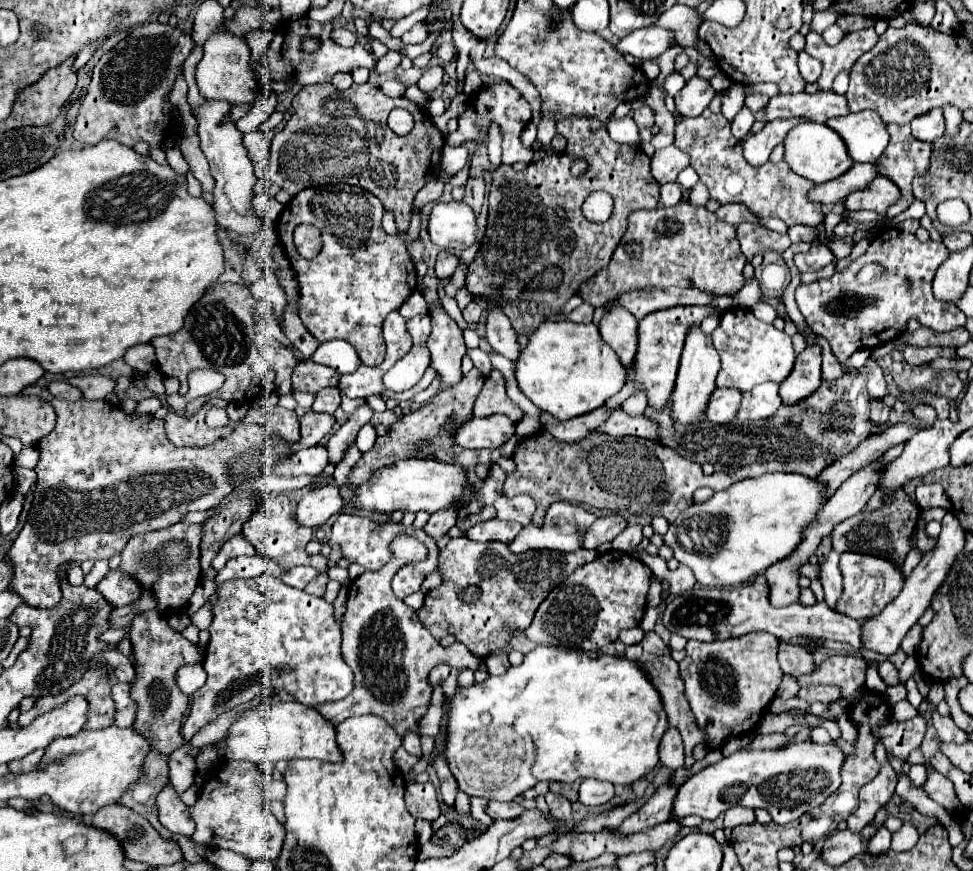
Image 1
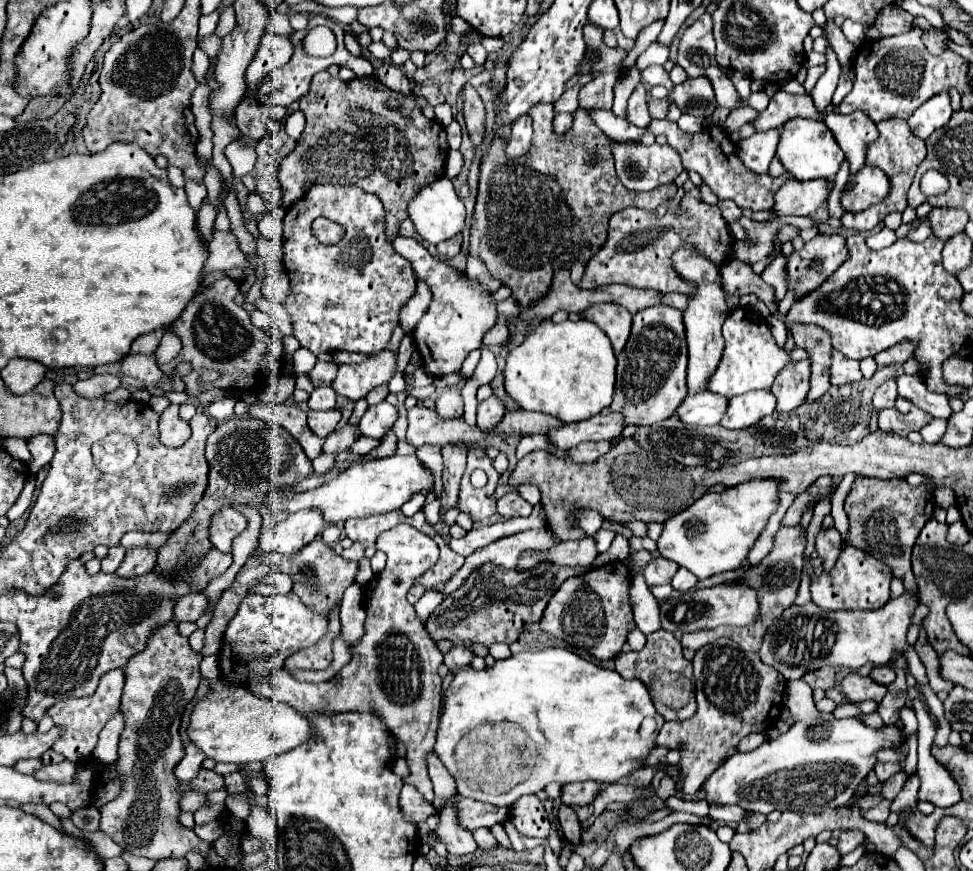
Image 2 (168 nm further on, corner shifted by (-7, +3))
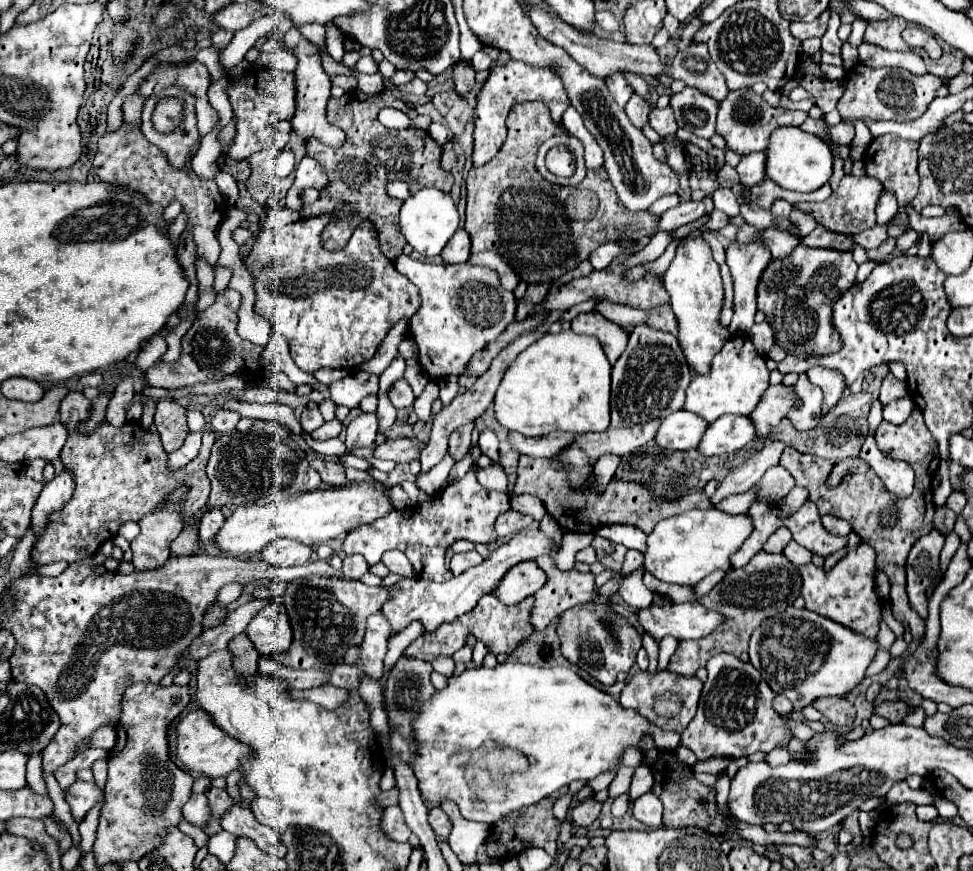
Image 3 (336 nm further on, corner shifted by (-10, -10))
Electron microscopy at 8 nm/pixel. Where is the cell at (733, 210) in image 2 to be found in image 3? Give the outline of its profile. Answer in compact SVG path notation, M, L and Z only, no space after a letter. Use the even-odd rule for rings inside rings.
M715 208L712 214L710 214L710 220L706 222L706 226L700 228L700 231L720 230L720 228L724 228L724 226L728 226L728 224L730 224L730 216Z

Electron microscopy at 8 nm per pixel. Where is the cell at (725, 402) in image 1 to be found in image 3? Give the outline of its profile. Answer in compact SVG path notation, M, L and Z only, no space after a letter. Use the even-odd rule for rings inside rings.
M678 410L664 418L656 442L662 448L670 450L690 450L696 448L702 440L702 434L706 432L708 422L698 418L698 414L690 414L688 410Z

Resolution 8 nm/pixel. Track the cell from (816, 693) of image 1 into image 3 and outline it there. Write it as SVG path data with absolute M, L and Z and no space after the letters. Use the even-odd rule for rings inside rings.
M886 700L886 702L882 702L882 704L876 706L874 714L888 718L892 724L898 724L898 722L902 722L902 718L906 716L906 710L908 710L908 706L906 706L902 700L896 700L896 702Z

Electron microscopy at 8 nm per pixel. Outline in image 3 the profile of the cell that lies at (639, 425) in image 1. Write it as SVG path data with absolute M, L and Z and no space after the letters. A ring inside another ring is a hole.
M510 432L510 444L520 452L536 458L556 458L572 444L570 432L550 432L538 438L526 438L524 434Z

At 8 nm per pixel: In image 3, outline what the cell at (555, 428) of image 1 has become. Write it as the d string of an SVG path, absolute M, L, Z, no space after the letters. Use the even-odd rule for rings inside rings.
M418 438L388 440L374 450L374 456L382 460L394 460L396 464L410 464L414 460L420 460L420 444L422 442Z

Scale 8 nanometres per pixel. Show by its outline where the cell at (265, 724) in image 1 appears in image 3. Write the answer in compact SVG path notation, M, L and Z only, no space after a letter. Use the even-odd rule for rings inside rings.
M194 710L178 724L178 758L188 770L208 778L220 778L228 776L232 770L240 770L242 762L250 758L250 748L236 738L230 738L230 734L218 730L218 726L210 722L210 714L204 710Z

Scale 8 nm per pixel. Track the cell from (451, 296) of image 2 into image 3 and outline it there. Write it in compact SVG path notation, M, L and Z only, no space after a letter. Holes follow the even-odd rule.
M406 254L396 258L396 268L400 274L404 274L414 286L418 286L422 304L418 312L410 318L410 336L418 346L418 362L420 368L426 376L432 380L440 380L446 376L462 376L466 372L466 366L470 364L470 358L486 346L486 342L492 342L506 330L510 322L514 322L514 312L516 312L516 302L514 294L504 290L498 282L498 276L484 268L484 266L470 266L466 264L428 264L414 260Z

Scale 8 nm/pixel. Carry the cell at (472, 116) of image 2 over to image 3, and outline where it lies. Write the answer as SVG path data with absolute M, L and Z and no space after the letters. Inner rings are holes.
M458 64L454 68L454 80L456 80L456 92L468 94L474 88L474 70L466 64Z

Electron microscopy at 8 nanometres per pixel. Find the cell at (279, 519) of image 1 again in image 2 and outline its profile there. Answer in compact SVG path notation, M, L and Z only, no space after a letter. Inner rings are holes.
M313 541L311 545L307 545L307 549L301 549L293 555L275 555L271 567L281 573L293 575L293 593L307 605L307 609L325 617L329 617L333 605L341 605L345 589L355 583L355 575L359 571L359 563L343 559L323 541Z

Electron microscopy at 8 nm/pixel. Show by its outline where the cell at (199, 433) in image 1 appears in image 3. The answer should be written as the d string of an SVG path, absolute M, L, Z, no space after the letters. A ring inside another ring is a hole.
M162 400L156 408L154 424L158 428L162 446L168 454L174 450L180 450L180 446L188 434L188 424L186 424L184 412L186 412L186 408L182 408L174 400Z

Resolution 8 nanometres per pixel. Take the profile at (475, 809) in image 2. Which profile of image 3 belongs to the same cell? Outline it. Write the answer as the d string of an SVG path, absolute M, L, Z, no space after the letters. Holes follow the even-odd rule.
M432 808L428 814L428 822L432 826L432 830L436 832L436 836L448 838L448 834L452 832L452 820L442 812L442 808Z

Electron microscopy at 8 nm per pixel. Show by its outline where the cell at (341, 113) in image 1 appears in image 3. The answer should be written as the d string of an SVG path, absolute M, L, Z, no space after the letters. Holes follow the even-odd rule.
M352 90L352 92L346 92L338 100L330 98L328 122L346 132L346 142L340 148L332 148L332 146L318 142L316 138L310 138L306 152L322 164L322 168L326 170L326 176L330 178L330 186L326 186L326 190L320 192L318 202L314 202L308 210L302 210L300 214L318 216L324 210L326 212L334 210L334 206L338 202L352 202L352 204L360 206L360 210L358 210L360 216L374 222L374 226L378 230L382 254L388 260L396 260L402 254L402 248L406 244L406 240L402 238L402 232L398 230L398 212L402 208L402 200L388 196L386 184L392 180L402 180L408 184L410 194L416 194L418 190L426 188L426 186L450 192L454 178L450 172L444 172L440 168L442 148L430 138L430 134L426 130L408 128L406 132L394 132L394 130L384 128L378 122L378 112L386 106L400 108L408 116L418 116L418 112L414 108L410 108L404 100L396 98L390 90L380 92L376 96L368 96L360 90ZM346 190L352 190L352 194L354 194L352 198L356 198L356 200L338 200L338 198L344 198L342 194Z

